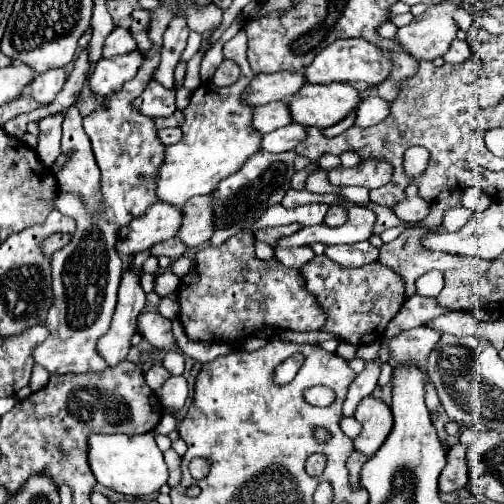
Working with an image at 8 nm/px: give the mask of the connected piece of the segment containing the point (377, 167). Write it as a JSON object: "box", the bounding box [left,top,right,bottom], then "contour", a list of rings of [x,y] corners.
{"box":[325,159,393,189],"contour":[[[365,159],[357,167],[335,167],[325,171],[327,179],[335,187],[345,187],[345,185],[361,185],[367,189],[377,189],[385,183],[391,181],[393,177],[393,165],[389,161],[379,161],[379,159]]]}

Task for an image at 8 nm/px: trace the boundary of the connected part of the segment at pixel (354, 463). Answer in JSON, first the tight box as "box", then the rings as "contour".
{"box":[347,451,367,489],"contour":[[[353,451],[351,457],[347,459],[347,469],[349,469],[349,481],[351,481],[351,489],[359,489],[359,471],[363,467],[363,463],[367,461],[365,455]]]}

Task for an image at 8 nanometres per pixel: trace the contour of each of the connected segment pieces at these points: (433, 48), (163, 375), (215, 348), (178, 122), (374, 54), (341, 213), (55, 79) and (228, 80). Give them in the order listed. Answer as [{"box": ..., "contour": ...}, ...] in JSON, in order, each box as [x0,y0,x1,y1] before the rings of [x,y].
[{"box":[395,1,459,61],"contour":[[[451,1],[443,5],[431,5],[425,13],[415,17],[409,25],[399,27],[395,39],[417,61],[421,59],[433,61],[435,57],[443,57],[459,29],[453,19],[453,13],[457,9],[459,7]]]},{"box":[145,365,169,391],"contour":[[[153,365],[147,373],[145,373],[145,381],[147,381],[147,385],[153,389],[153,391],[157,391],[167,379],[169,379],[169,371],[163,367],[163,365]]]},{"box":[173,319,231,363],"contour":[[[173,319],[173,337],[175,337],[175,341],[177,341],[177,347],[179,347],[185,355],[193,357],[193,359],[199,361],[199,363],[207,363],[207,361],[211,361],[211,359],[215,359],[215,357],[219,357],[219,355],[231,353],[231,345],[227,345],[227,343],[189,341],[187,335],[183,333],[183,327],[179,325],[177,319]]]},{"box":[155,109,185,129],"contour":[[[177,109],[171,117],[157,117],[155,125],[157,125],[157,129],[163,129],[163,127],[181,127],[183,121],[185,121],[185,115],[183,115],[183,111]]]},{"box":[305,39,391,87],"contour":[[[339,39],[327,49],[319,51],[315,61],[305,67],[305,79],[307,83],[335,83],[335,81],[345,81],[345,83],[369,83],[369,87],[377,87],[383,83],[391,73],[391,61],[389,57],[377,47],[371,45],[369,41],[363,39]]]},{"box":[323,207,347,227],"contour":[[[329,207],[323,223],[327,227],[340,227],[347,221],[347,211],[343,207]]]},{"box":[25,69,67,105],"contour":[[[51,69],[43,75],[35,75],[31,85],[27,85],[25,93],[29,97],[33,97],[37,103],[49,105],[57,97],[57,93],[61,91],[65,79],[67,79],[67,75],[63,69]]]},{"box":[213,61,239,87],"contour":[[[223,61],[213,77],[213,83],[219,87],[227,87],[235,83],[237,79],[239,79],[239,65],[235,65],[233,61]]]}]

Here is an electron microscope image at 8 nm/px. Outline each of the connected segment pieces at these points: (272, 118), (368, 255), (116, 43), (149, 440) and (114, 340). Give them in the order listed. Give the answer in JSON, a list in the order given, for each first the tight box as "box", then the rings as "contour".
[{"box":[251,101,291,135],"contour":[[[275,101],[275,103],[261,105],[261,107],[253,109],[251,127],[261,135],[275,131],[275,129],[289,125],[289,123],[291,123],[291,115],[289,115],[289,107],[285,101]]]},{"box":[325,241,379,267],"contour":[[[363,241],[353,245],[329,245],[325,249],[325,255],[341,267],[363,267],[377,261],[379,249],[373,247],[369,241]]]},{"box":[103,27,137,57],"contour":[[[115,27],[105,43],[103,43],[103,57],[115,57],[115,55],[123,55],[123,53],[131,53],[135,51],[137,45],[135,45],[135,39],[131,37],[129,29],[125,27]]]},{"box":[87,433,167,497],"contour":[[[93,433],[91,439],[87,439],[89,453],[87,463],[95,475],[95,479],[117,493],[131,495],[131,497],[145,497],[159,491],[163,483],[167,483],[167,465],[163,461],[163,453],[159,451],[153,433],[143,435],[101,435]]]},{"box":[99,271,145,367],"contour":[[[125,271],[119,287],[117,309],[111,319],[109,331],[99,339],[99,353],[109,367],[121,363],[129,353],[129,339],[137,331],[137,317],[145,307],[145,293],[139,285],[139,277],[133,271]]]}]

